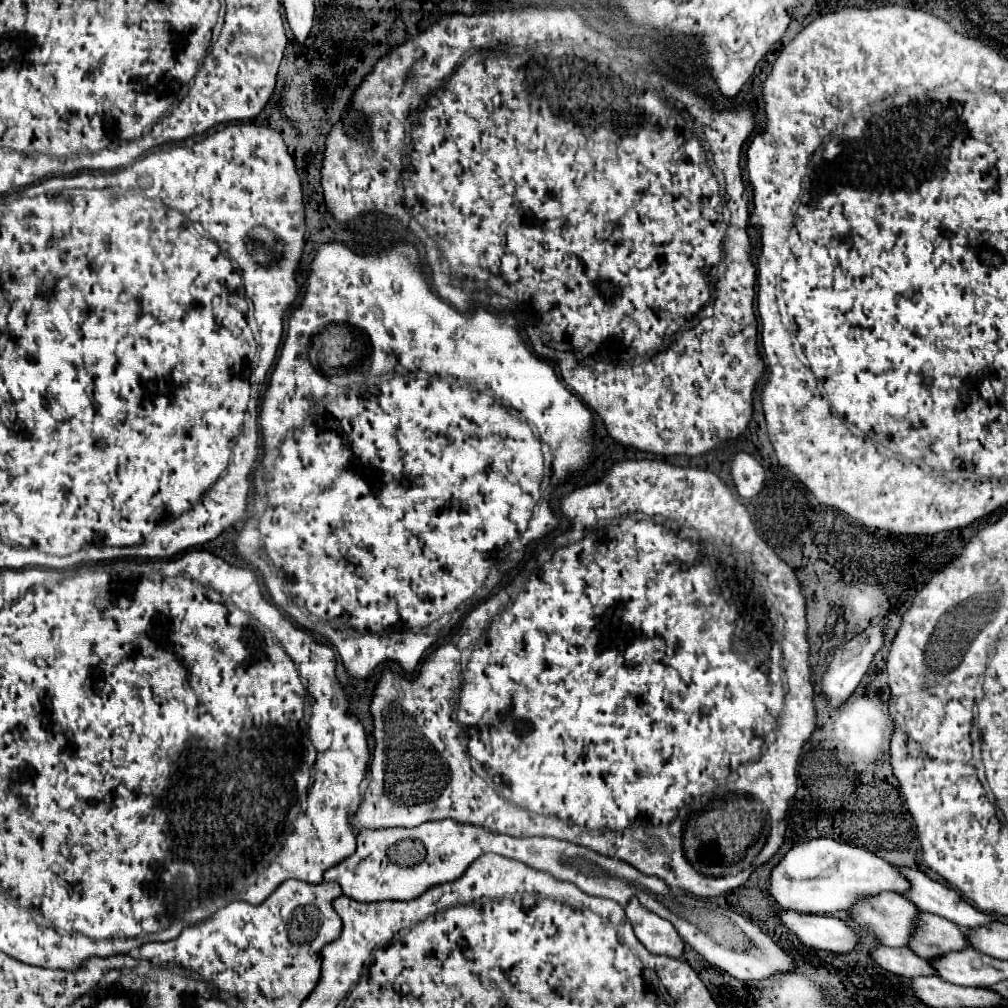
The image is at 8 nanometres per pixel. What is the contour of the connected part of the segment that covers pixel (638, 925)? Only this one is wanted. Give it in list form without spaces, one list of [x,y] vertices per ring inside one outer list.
[[[632,899],[632,903],[628,903],[624,911],[634,927],[634,935],[650,953],[684,959],[684,941],[670,921],[654,915],[646,907],[640,907],[636,899]]]

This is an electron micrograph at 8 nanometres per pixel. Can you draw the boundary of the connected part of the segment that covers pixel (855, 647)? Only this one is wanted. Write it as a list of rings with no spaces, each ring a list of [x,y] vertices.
[[[872,625],[834,653],[828,673],[822,677],[822,693],[828,697],[832,707],[842,705],[848,695],[852,695],[882,645],[884,627]]]

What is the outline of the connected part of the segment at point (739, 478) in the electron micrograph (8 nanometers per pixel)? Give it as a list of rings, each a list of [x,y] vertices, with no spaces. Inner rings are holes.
[[[738,453],[732,457],[730,475],[732,475],[732,481],[742,499],[756,497],[762,491],[764,479],[766,479],[766,473],[764,473],[764,467],[760,465],[760,461],[756,461],[748,453]]]

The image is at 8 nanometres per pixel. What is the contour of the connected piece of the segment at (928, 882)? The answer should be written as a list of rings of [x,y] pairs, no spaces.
[[[898,867],[898,869],[912,883],[910,891],[904,897],[908,897],[912,903],[916,903],[916,907],[926,907],[920,911],[940,915],[940,917],[956,923],[964,931],[970,931],[972,927],[988,925],[988,921],[996,921],[994,915],[988,915],[988,913],[972,907],[972,903],[968,903],[952,887],[930,879],[922,871],[908,869],[908,867]]]

